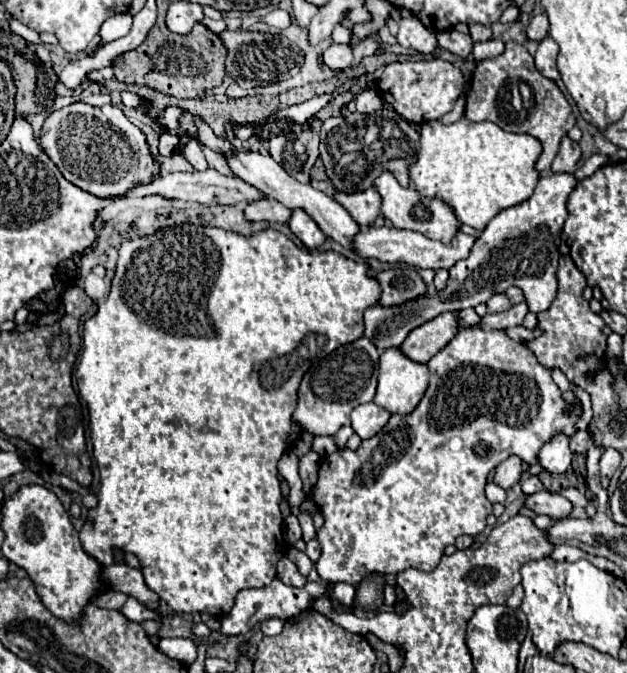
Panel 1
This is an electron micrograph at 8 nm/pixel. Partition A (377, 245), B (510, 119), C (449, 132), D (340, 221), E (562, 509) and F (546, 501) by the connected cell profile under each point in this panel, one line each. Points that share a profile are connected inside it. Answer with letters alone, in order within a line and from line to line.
A
B
C
D
E F

